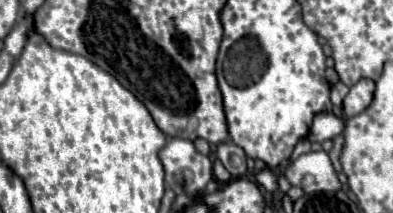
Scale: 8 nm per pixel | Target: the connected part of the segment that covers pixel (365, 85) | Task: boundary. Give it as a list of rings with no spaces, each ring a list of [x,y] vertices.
[[[360,80],[350,86],[348,96],[344,98],[344,116],[352,118],[368,108],[374,96],[374,80]]]

